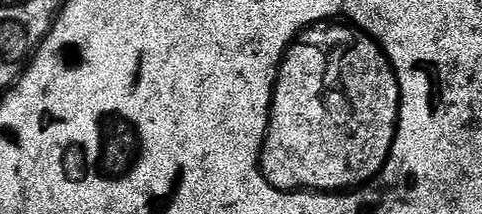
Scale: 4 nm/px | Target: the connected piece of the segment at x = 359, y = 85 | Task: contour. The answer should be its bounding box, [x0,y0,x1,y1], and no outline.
[259,26,396,193]

